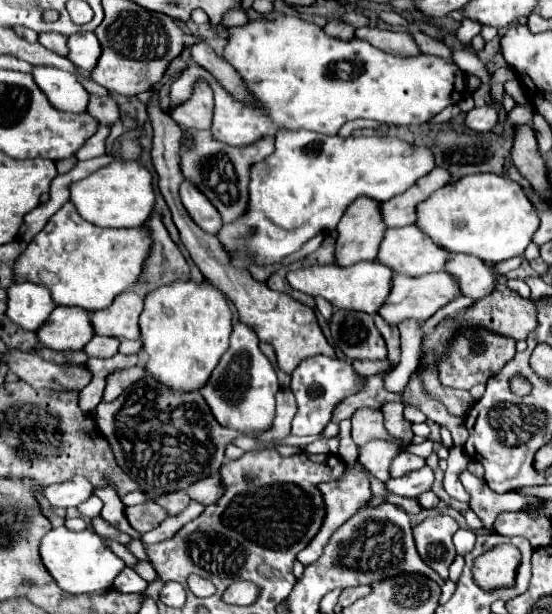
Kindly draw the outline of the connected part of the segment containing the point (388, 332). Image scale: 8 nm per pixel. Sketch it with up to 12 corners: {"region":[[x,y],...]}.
{"region":[[377,314],[375,326],[385,338],[391,364],[401,358],[399,328],[383,322]]}

